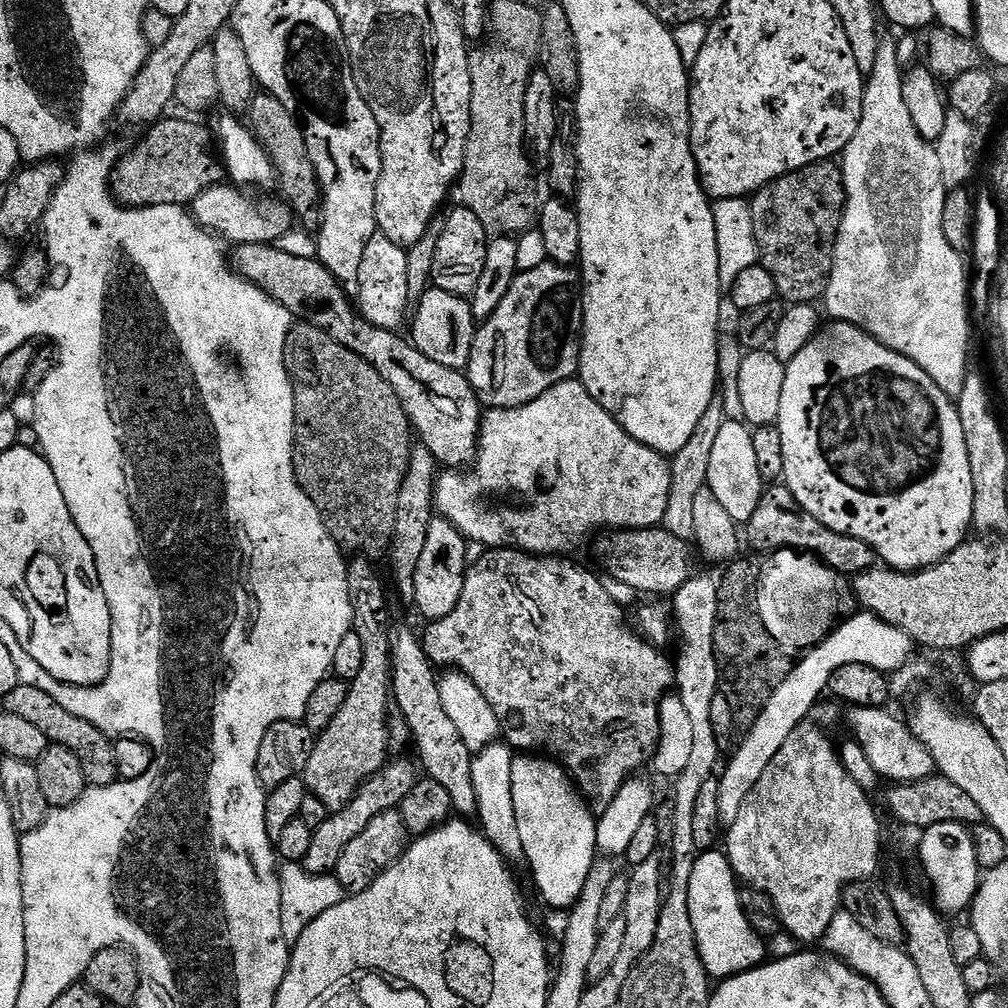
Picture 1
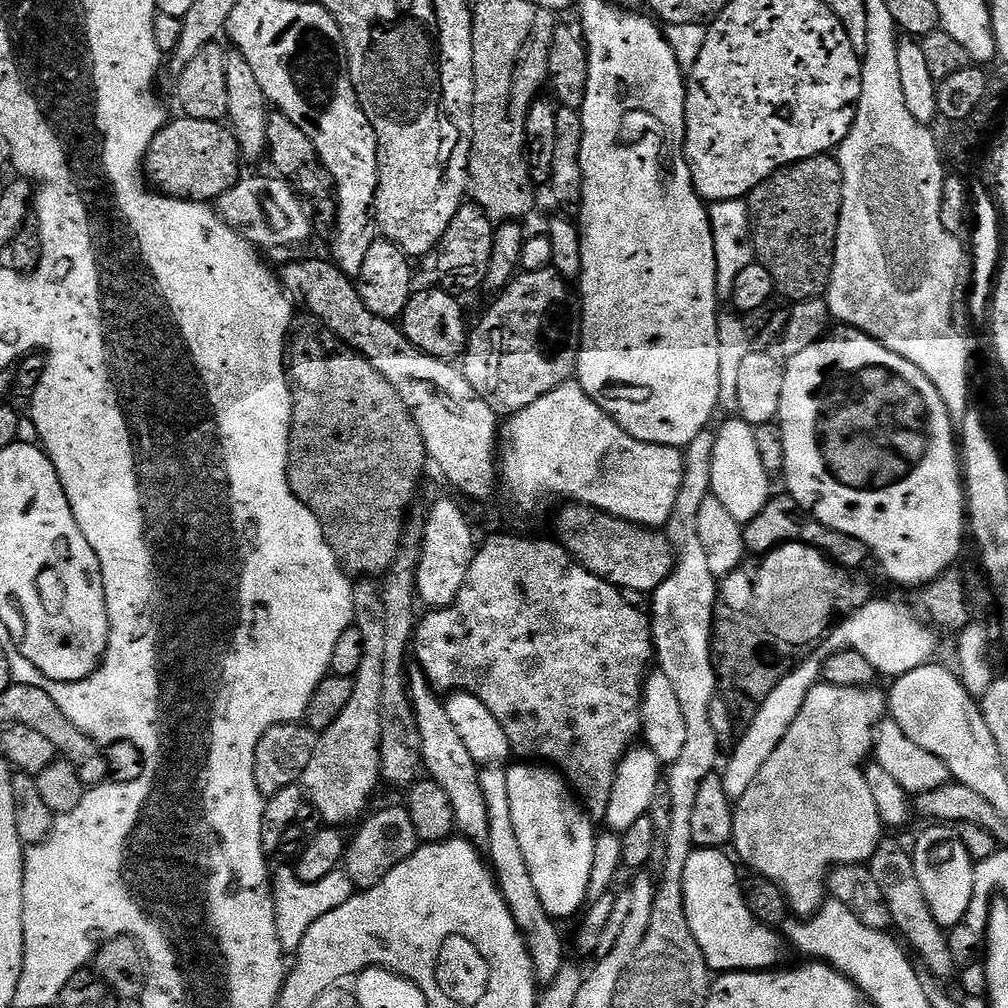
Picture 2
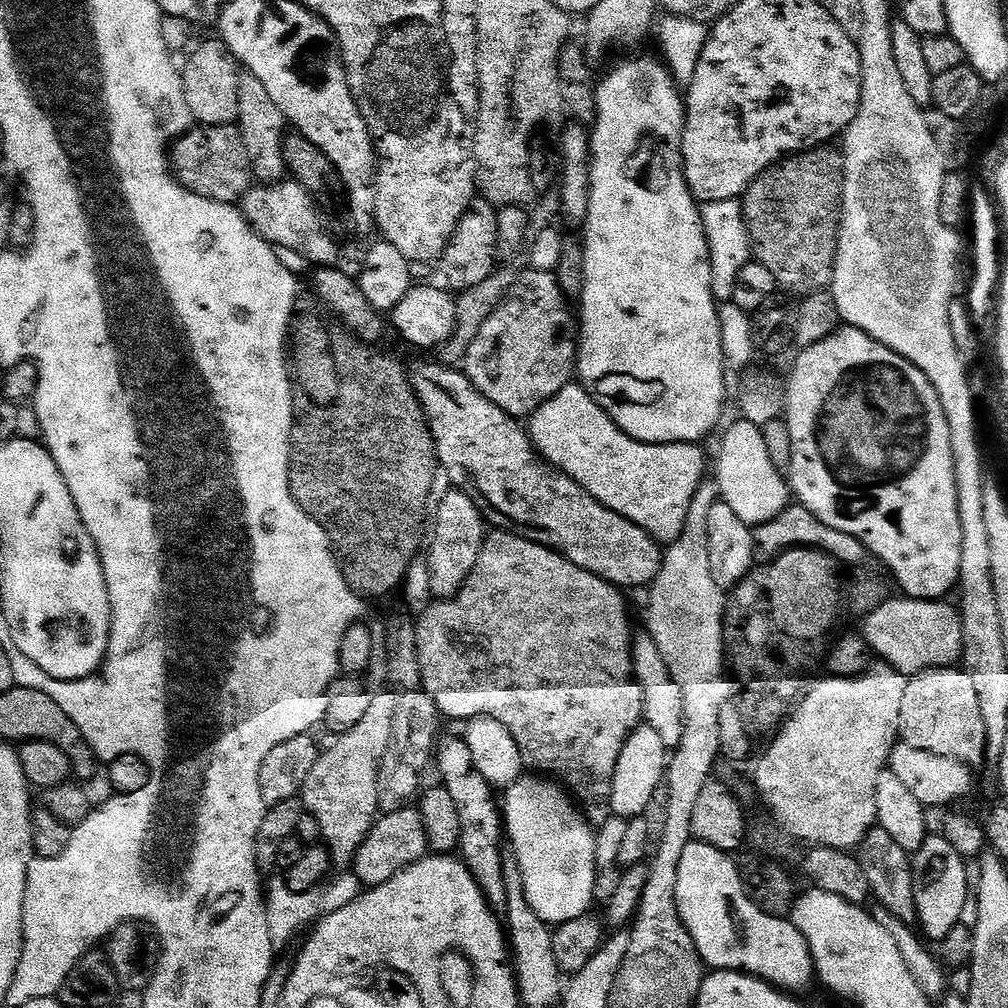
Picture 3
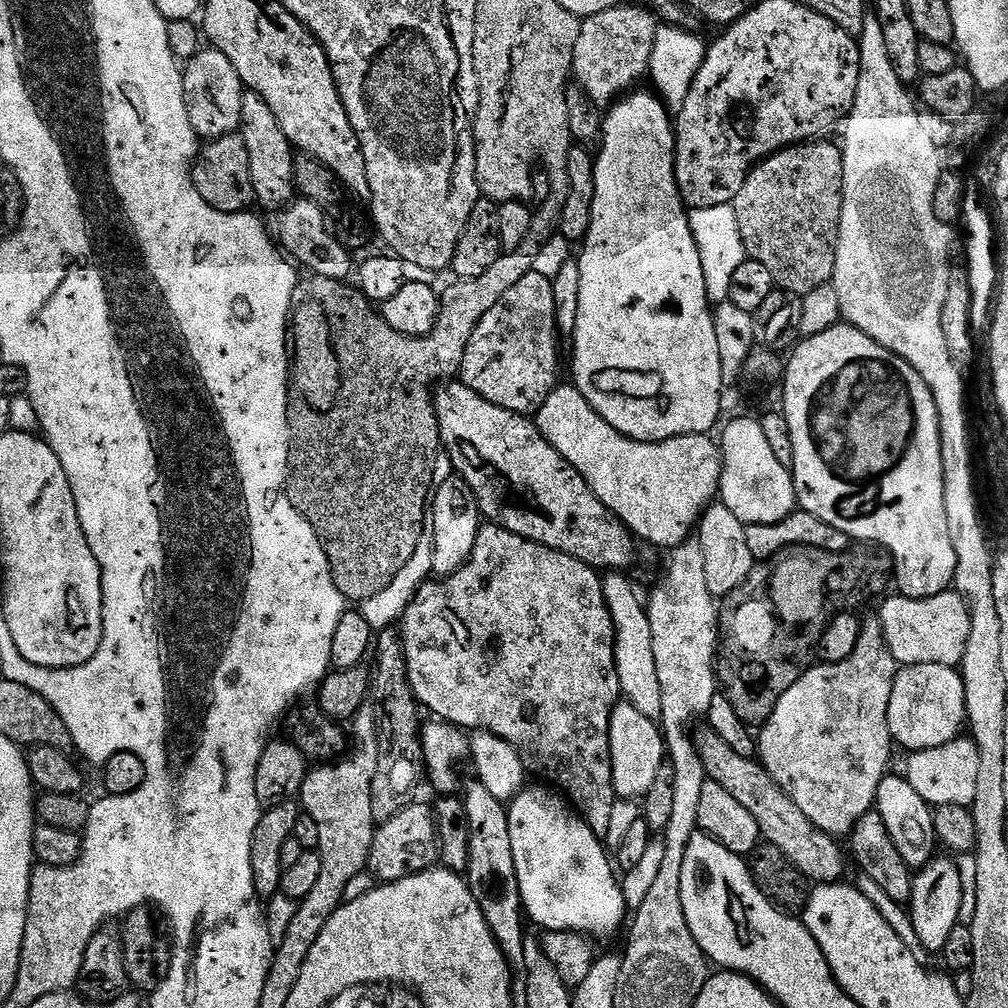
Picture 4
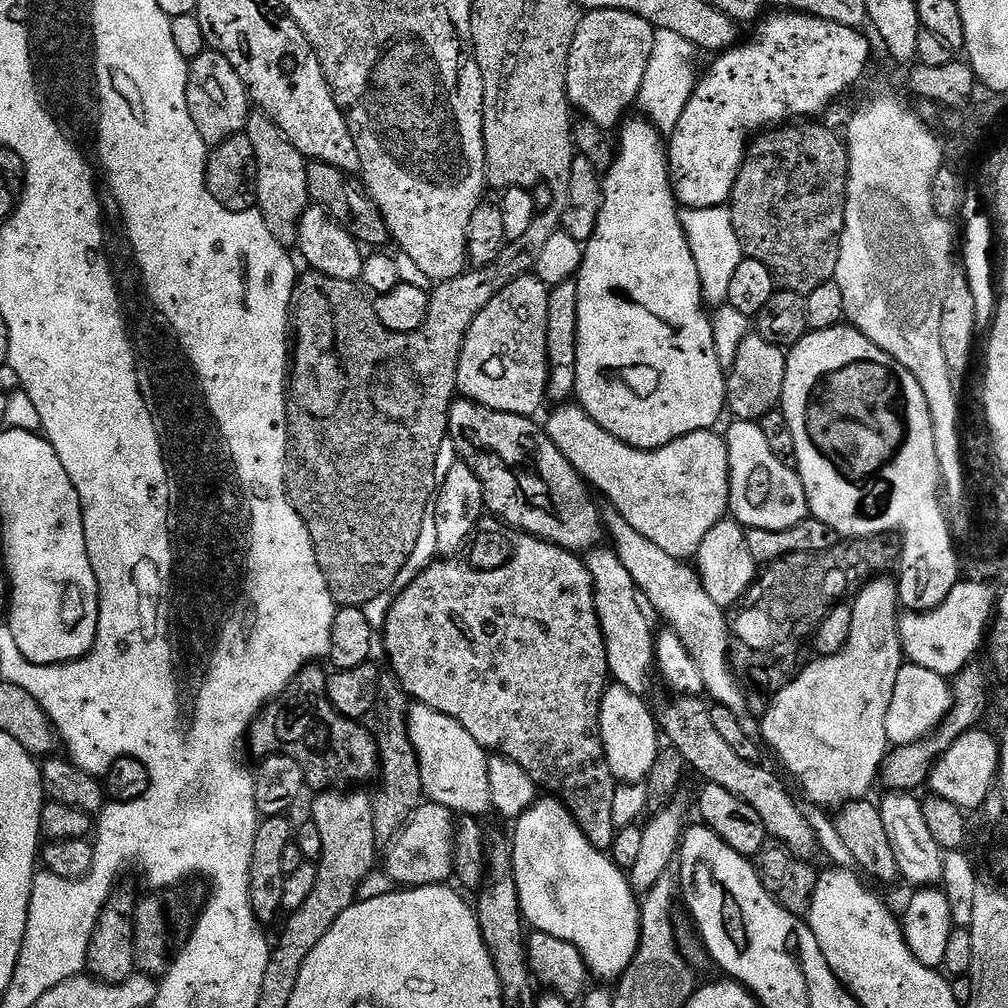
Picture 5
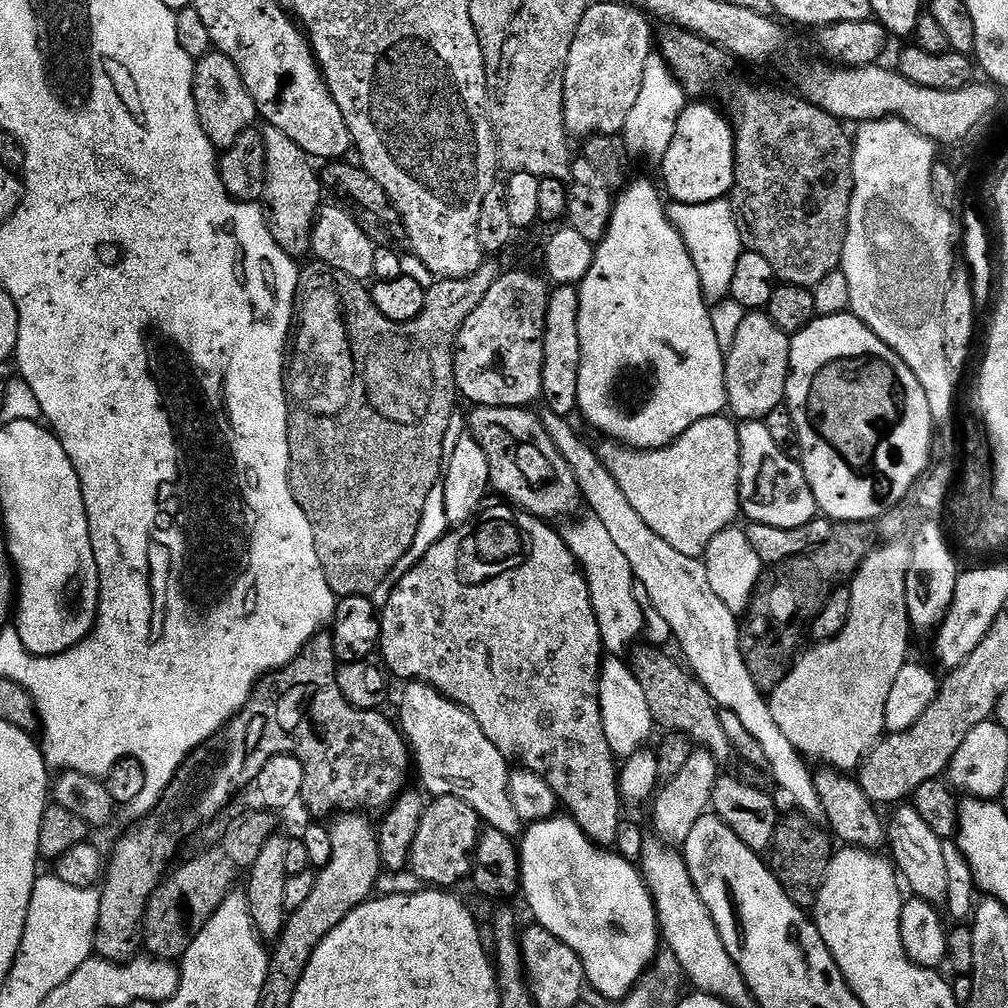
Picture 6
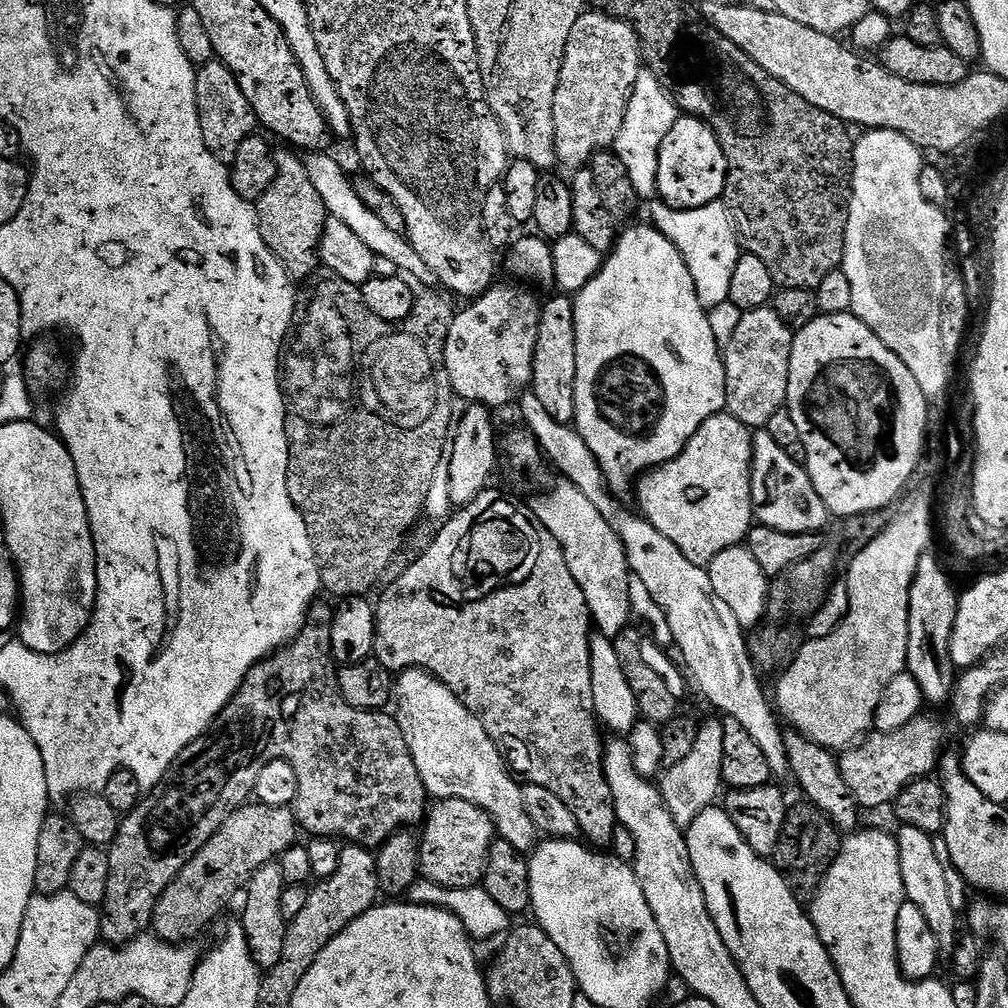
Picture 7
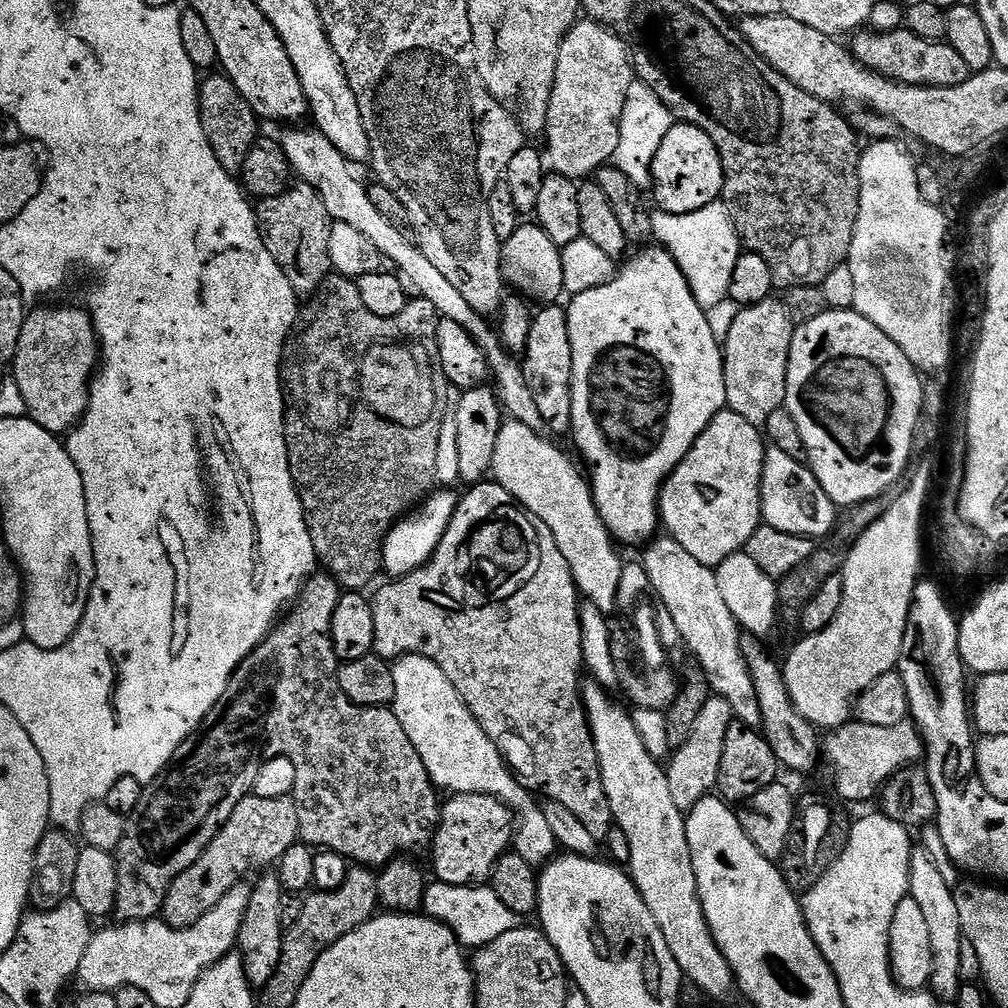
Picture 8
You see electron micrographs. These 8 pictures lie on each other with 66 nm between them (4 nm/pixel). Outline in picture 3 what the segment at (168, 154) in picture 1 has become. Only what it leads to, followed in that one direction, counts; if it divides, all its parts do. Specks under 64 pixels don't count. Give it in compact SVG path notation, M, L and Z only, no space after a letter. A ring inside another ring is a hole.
M230 124L213 128L196 126L185 132L179 143L171 149L170 167L185 188L214 202L239 205L244 195L254 186L252 163L246 154L246 142L242 142L239 127Z

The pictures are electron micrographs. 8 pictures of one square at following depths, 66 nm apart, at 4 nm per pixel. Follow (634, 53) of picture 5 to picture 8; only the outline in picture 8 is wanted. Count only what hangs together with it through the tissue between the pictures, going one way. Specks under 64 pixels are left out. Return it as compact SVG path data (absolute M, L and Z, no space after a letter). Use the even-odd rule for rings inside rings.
M587 18L572 25L558 54L558 70L542 133L543 139L548 139L546 160L552 172L580 182L595 177L598 169L615 157L622 106L626 106L626 90L633 82L632 57L624 37Z

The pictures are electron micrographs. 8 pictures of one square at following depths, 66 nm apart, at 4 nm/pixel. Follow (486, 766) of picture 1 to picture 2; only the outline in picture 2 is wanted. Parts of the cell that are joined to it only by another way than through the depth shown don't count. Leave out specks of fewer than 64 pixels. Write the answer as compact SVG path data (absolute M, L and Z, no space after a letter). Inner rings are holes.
M500 766L485 767L480 773L480 782L482 798L486 798L486 811L490 816L490 838L486 845L486 856L496 877L496 884L506 898L506 904L510 906L510 914L524 936L537 981L546 986L554 982L554 978L558 978L558 970L562 970L566 963L564 940L556 929L557 921L548 915L546 906L542 906L542 898L538 898L538 890L534 890L534 882L530 879L530 866L526 866L522 846L518 846L514 817L510 815L510 790L506 787L505 769Z

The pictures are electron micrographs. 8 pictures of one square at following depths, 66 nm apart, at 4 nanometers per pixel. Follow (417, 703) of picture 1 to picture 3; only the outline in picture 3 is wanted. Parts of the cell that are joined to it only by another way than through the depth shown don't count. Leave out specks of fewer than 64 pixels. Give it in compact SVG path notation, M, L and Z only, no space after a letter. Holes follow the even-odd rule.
M448 736L437 743L434 748L434 770L440 775L439 783L454 798L454 806L458 806L458 822L460 823L459 859L463 860L472 877L478 882L484 897L493 909L504 910L508 906L508 887L504 877L504 861L506 859L506 829L501 805L493 786L486 778L477 775L472 767L470 746L459 736Z

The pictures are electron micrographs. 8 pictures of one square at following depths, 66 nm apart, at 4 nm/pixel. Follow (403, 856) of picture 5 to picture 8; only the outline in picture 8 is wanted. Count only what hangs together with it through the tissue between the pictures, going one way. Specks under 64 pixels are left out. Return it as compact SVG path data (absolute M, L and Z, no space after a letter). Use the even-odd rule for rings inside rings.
M465 792L443 801L440 825L430 845L435 879L454 886L480 886L491 881L492 872L514 844L514 813L494 796Z

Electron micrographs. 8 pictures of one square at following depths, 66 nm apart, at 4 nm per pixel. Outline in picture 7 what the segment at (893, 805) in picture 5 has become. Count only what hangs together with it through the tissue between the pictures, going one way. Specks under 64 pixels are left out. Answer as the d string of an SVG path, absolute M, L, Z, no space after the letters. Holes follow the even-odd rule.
M909 824L903 825L899 830L901 832L897 831L895 838L900 850L905 897L914 906L918 906L918 910L922 910L922 914L926 914L926 922L930 922L930 930L934 930L941 953L950 954L958 939L958 931L956 932L958 911L950 902L949 884L946 883L943 864L938 860L933 833L918 830L918 826Z

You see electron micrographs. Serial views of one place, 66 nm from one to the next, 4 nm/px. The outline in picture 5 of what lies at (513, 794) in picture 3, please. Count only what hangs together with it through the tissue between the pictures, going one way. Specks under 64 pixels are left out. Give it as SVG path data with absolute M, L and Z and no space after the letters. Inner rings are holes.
M540 798L530 805L528 811L515 821L516 833L510 836L520 909L524 911L525 921L535 931L554 934L554 938L562 938L578 946L593 977L615 981L630 966L640 945L641 901L633 892L625 869L619 868L607 851L592 845L563 802L556 798L548 799L552 800Z

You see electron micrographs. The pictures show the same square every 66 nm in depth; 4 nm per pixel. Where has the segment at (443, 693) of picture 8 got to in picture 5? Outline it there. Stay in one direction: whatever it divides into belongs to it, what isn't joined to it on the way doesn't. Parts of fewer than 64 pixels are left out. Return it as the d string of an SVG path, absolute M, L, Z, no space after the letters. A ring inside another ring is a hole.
M413 703L408 709L408 733L420 763L421 786L430 797L431 803L446 806L453 814L477 818L484 818L487 812L493 811L490 778L488 777L489 753L472 737L470 730L466 730L457 720L430 706Z

